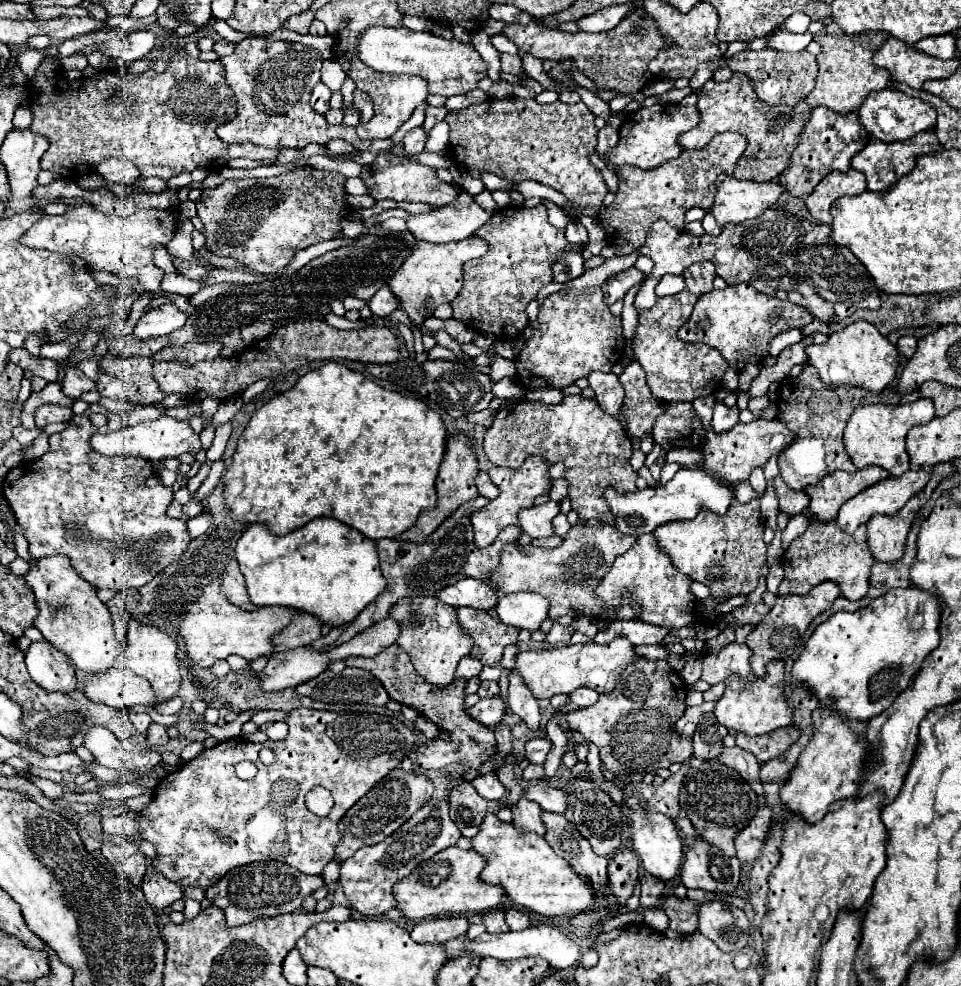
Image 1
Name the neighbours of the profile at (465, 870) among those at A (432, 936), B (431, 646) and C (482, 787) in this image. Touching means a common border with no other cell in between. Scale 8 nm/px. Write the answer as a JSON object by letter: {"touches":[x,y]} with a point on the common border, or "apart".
{"A":{"touches":[441,917]},"B":"apart","C":"apart"}

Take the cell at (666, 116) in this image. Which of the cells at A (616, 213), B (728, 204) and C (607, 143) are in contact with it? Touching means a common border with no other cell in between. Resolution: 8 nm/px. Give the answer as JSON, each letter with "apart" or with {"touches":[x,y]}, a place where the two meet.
{"A":{"touches":[650,168]},"B":"apart","C":{"touches":[613,146]}}

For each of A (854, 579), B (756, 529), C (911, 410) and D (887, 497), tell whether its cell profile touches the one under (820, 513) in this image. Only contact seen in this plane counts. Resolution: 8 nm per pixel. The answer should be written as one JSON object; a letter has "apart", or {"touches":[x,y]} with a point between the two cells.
{"A":{"touches":[822,521]},"B":"apart","C":{"touches":[877,466]},"D":{"touches":[857,494]}}

